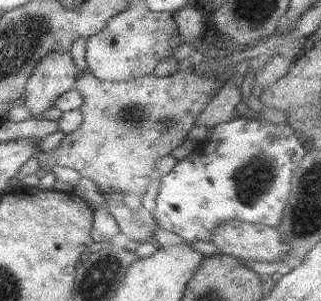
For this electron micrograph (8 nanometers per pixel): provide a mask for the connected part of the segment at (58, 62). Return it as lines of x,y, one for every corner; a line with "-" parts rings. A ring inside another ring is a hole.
70,51
47,53
33,69
24,86
24,107
33,118
43,118
43,113
55,106
66,91
73,90
78,69

